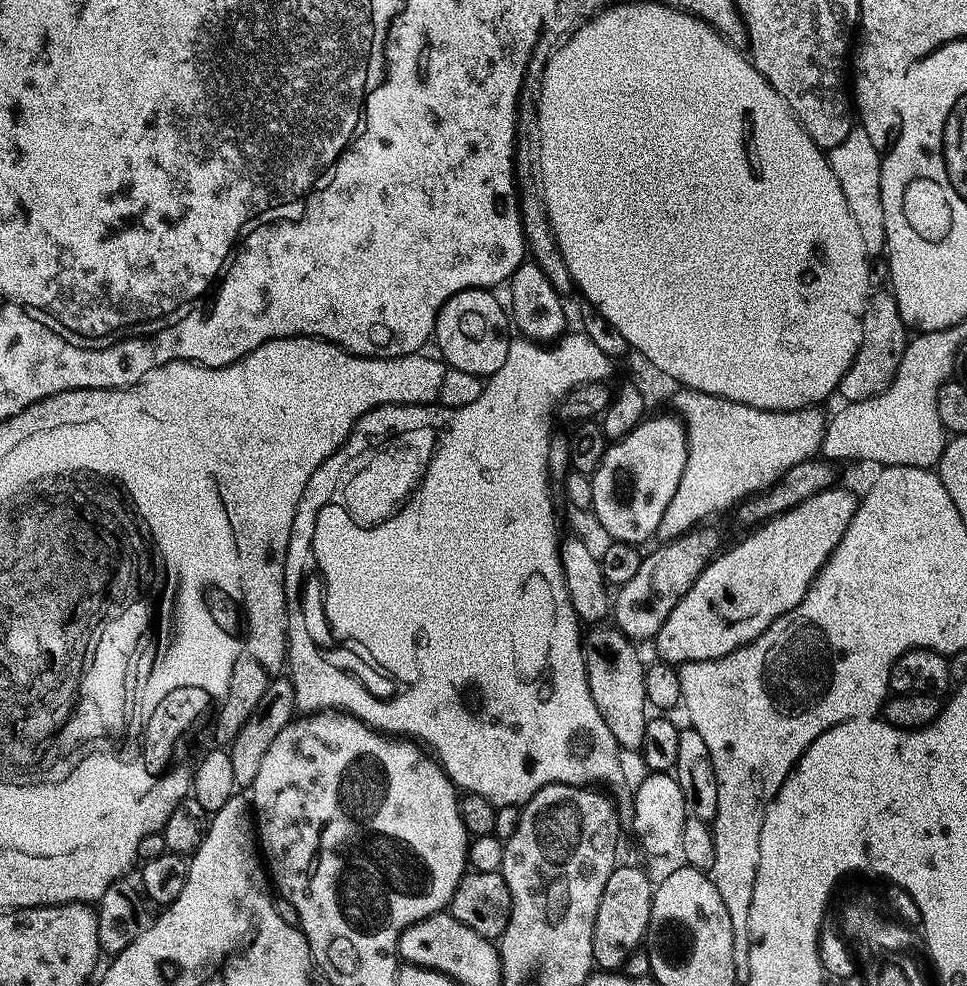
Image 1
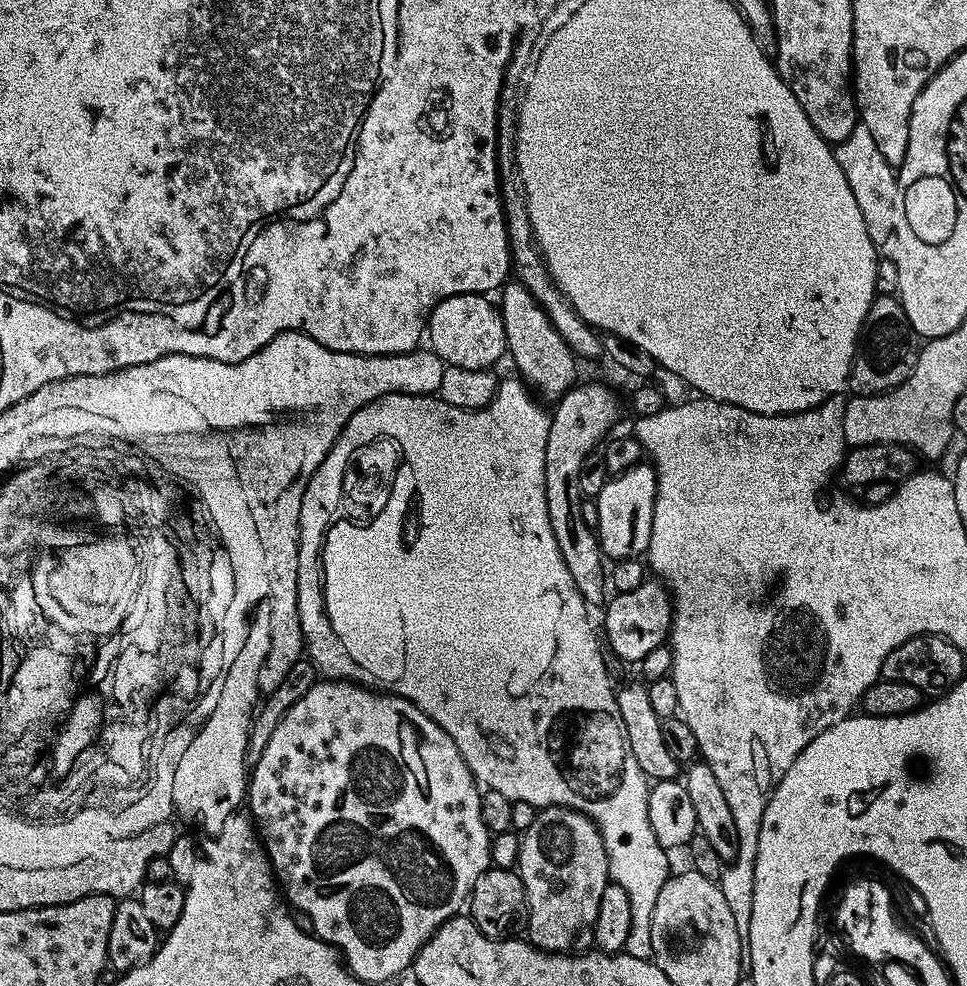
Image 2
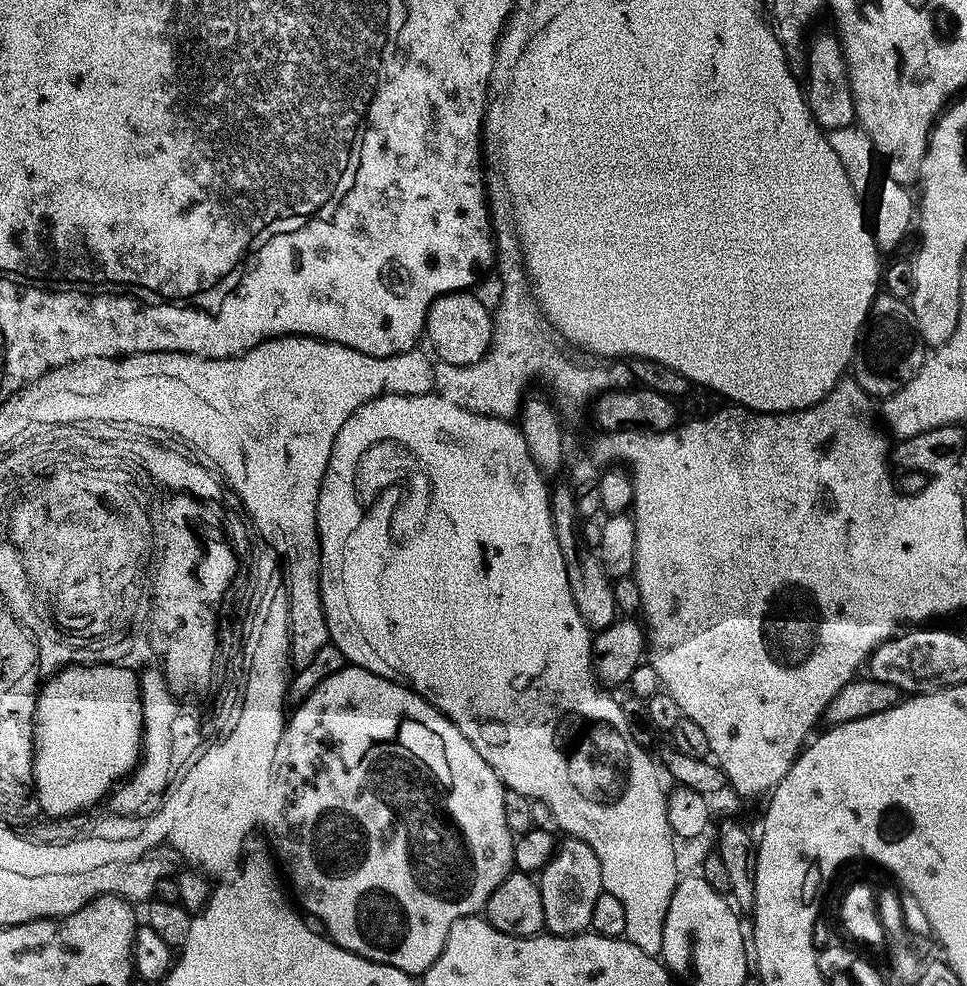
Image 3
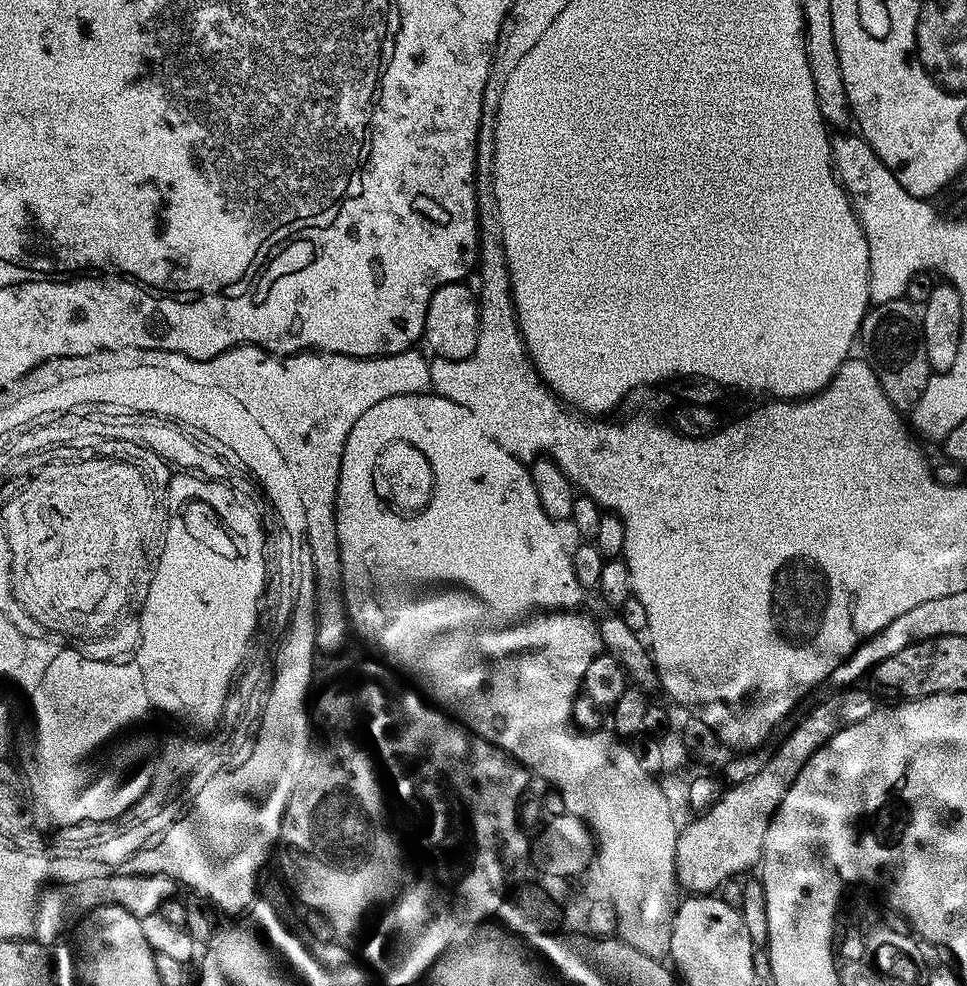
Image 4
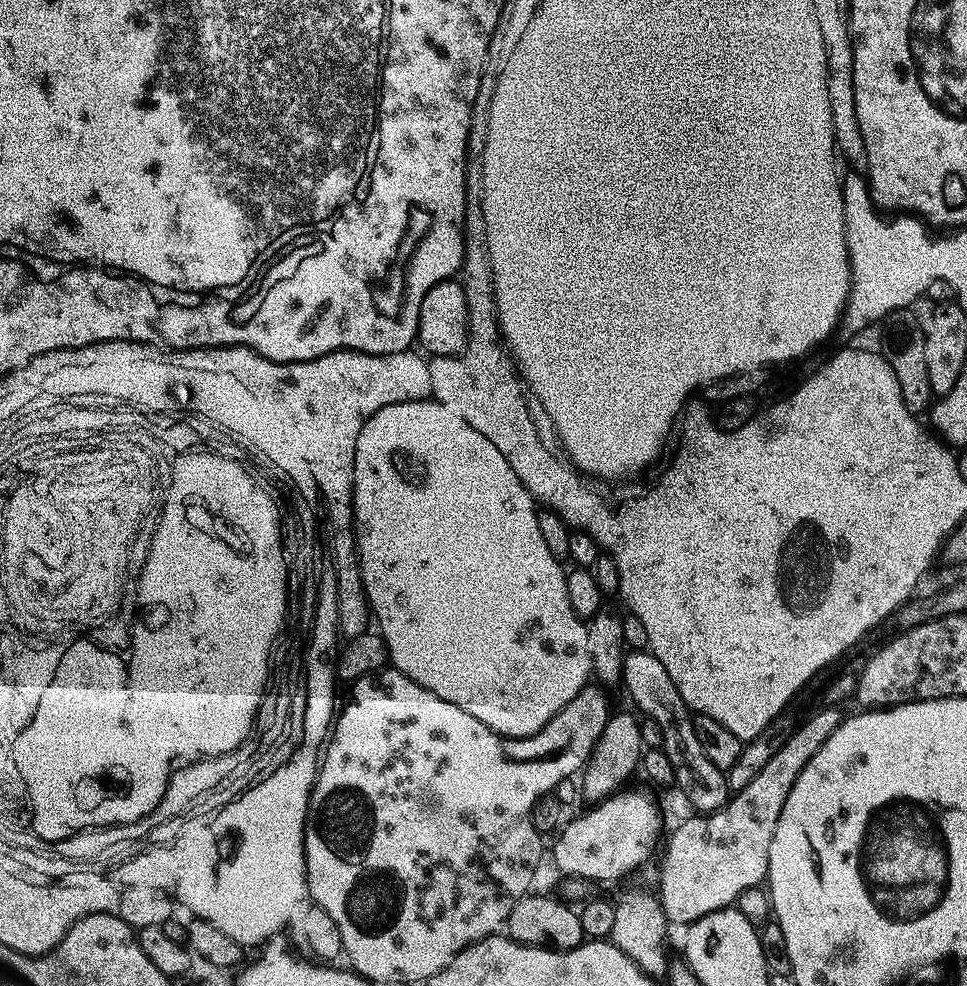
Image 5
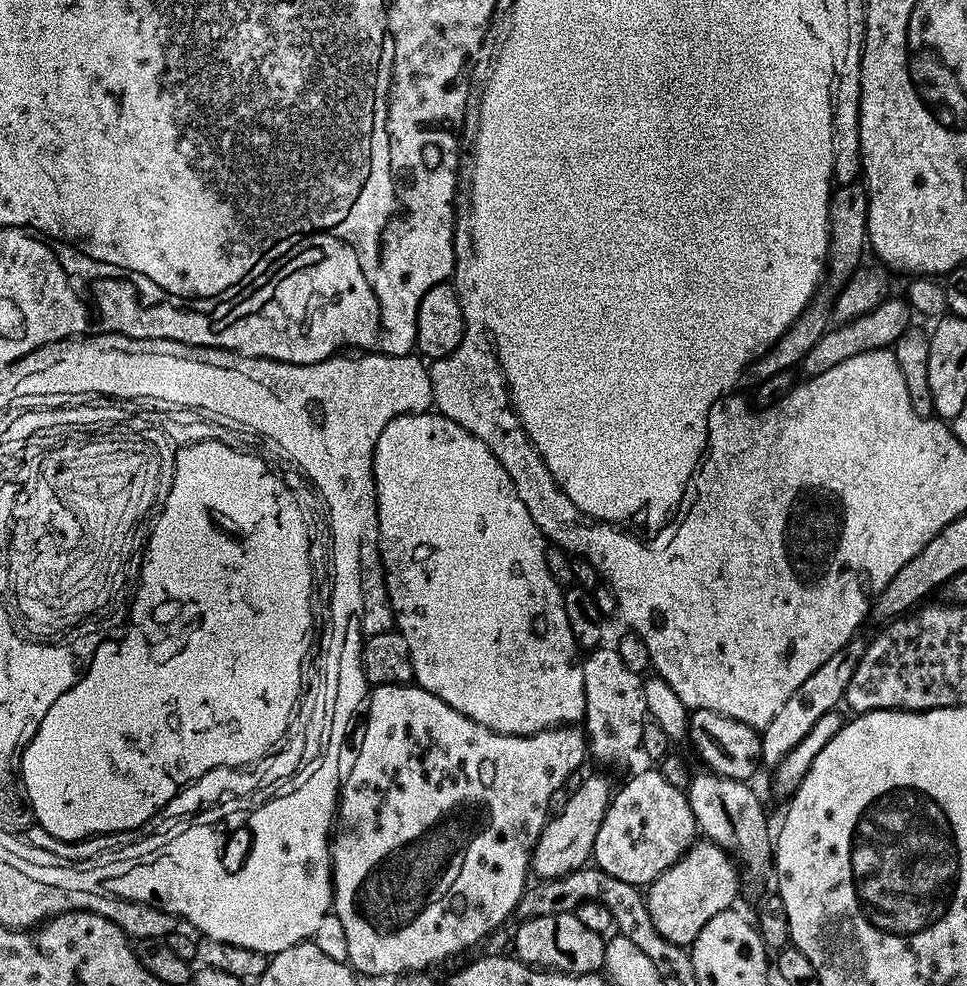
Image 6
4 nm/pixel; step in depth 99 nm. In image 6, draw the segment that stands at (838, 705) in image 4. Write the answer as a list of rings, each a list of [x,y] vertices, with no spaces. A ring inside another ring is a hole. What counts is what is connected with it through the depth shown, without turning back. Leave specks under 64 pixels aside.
[[[697,842],[672,868],[666,870],[646,892],[650,918],[658,934],[666,942],[687,949],[718,918],[718,914],[733,911],[742,889],[742,877],[728,853],[717,844]]]

